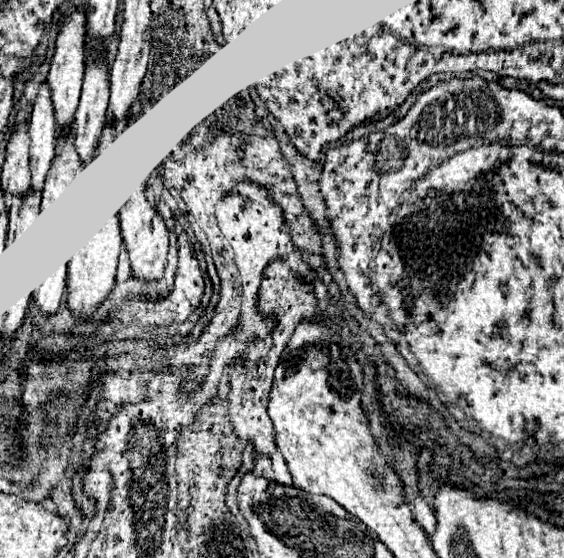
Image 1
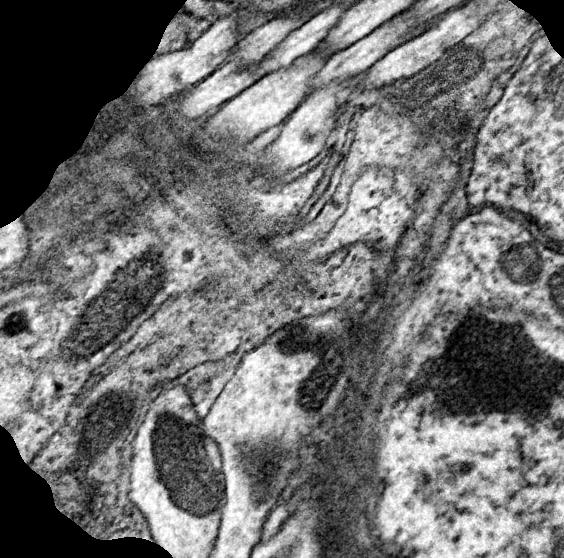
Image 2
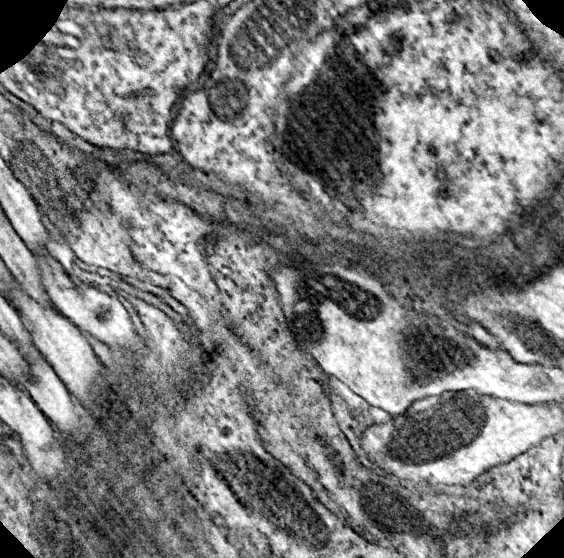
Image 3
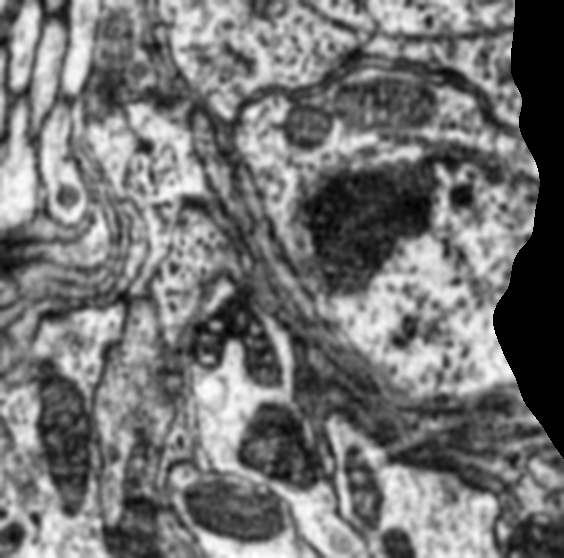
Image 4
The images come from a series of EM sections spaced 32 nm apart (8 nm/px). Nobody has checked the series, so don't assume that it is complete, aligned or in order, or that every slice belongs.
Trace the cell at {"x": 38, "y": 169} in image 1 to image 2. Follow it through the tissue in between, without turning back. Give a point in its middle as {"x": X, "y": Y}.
{"x": 308, "y": 37}

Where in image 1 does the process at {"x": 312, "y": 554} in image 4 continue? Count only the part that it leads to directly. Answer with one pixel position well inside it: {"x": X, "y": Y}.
{"x": 323, "y": 551}

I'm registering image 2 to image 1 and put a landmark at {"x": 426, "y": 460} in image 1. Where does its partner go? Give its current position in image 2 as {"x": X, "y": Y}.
{"x": 312, "y": 496}

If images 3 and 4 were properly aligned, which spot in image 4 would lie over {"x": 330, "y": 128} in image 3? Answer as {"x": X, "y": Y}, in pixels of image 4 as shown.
{"x": 360, "y": 215}

